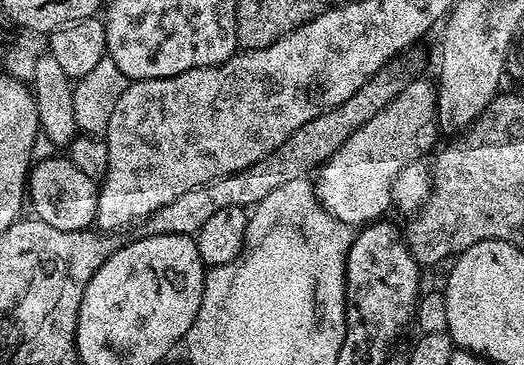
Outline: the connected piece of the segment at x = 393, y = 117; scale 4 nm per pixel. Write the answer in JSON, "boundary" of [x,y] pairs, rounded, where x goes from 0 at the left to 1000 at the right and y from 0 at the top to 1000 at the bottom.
{"boundary":[[[813,211],[784,216],[769,249],[758,260],[710,332],[700,332],[634,419],[624,447],[615,449],[603,471],[603,521],[607,553],[634,595],[641,595],[651,611],[664,611],[683,627],[700,611],[727,603],[737,575],[746,575],[752,542],[748,540],[748,507],[756,485],[781,447],[792,444],[828,392],[828,378],[840,370],[840,351],[832,334],[836,323],[836,252],[830,230],[813,219]]]}

